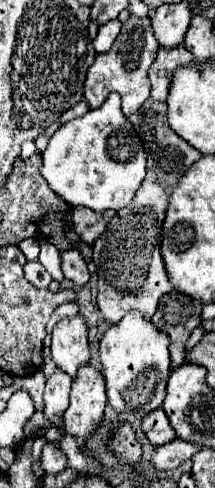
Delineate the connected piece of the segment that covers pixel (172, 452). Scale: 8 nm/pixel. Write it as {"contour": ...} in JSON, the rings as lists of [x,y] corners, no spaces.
{"contour":[[[173,439],[167,445],[157,447],[157,451],[153,453],[153,467],[157,471],[167,471],[167,469],[175,469],[179,467],[185,459],[191,459],[199,449],[199,443],[187,443],[183,439]]]}

